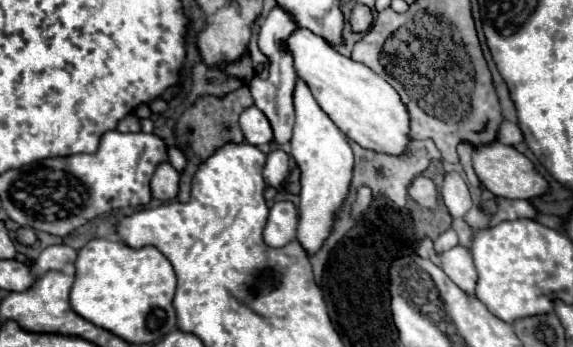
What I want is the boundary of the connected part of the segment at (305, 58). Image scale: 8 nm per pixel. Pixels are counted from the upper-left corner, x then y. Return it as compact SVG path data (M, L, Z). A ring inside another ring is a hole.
M295 30L287 40L287 46L293 54L297 76L307 82L323 112L349 140L357 142L361 148L389 156L409 154L409 110L385 78L369 70L365 64L341 56L321 36L315 36L309 30Z

